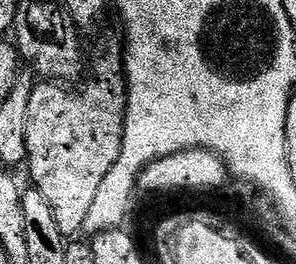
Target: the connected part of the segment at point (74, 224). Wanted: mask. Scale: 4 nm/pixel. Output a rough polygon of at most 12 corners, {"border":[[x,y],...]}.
{"border":[[120,43],[33,85],[27,169],[67,238],[121,153]]}

